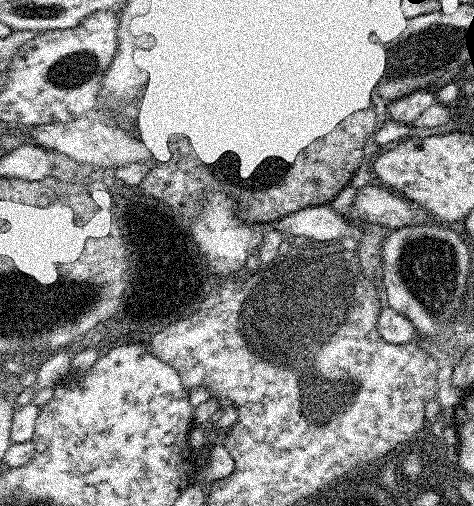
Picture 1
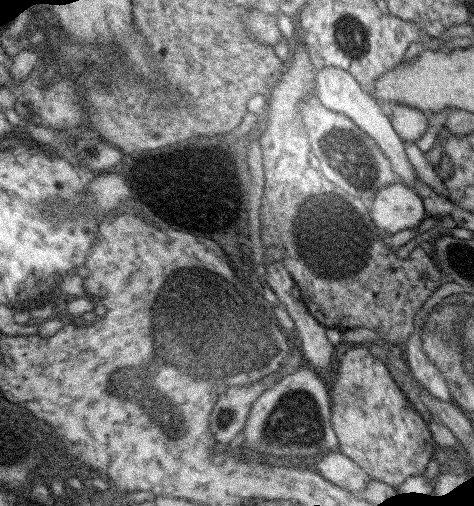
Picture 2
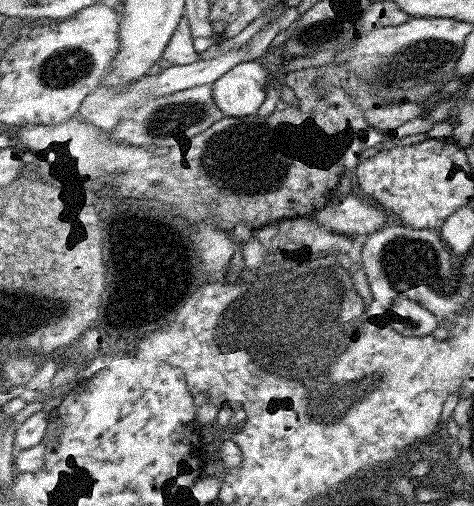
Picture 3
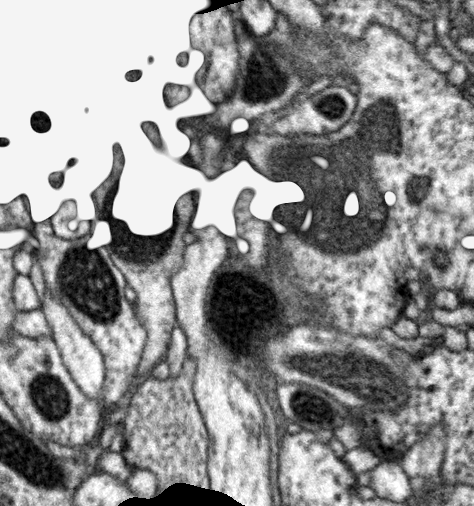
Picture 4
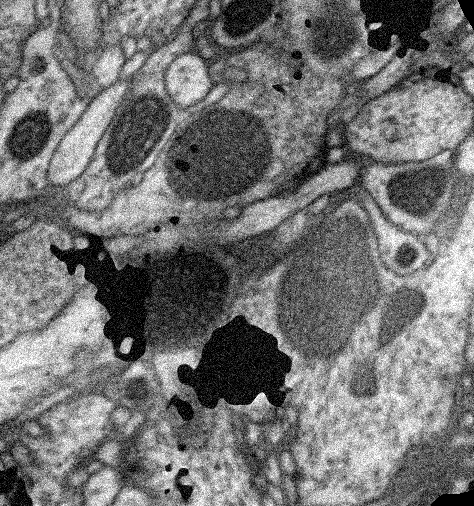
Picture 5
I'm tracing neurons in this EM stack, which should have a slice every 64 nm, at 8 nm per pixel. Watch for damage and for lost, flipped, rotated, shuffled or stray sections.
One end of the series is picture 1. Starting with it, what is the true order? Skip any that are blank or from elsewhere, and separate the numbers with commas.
1, 3, 2, 5, 4

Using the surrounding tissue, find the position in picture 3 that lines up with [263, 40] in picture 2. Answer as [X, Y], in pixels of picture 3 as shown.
[10, 171]

